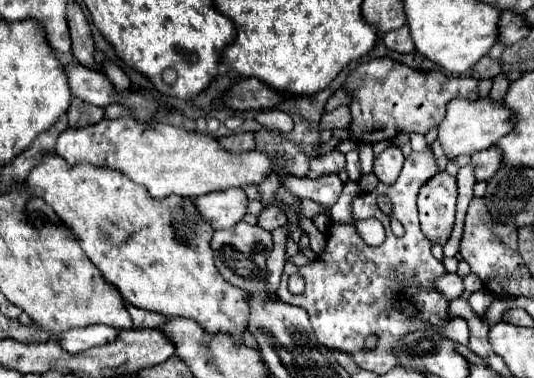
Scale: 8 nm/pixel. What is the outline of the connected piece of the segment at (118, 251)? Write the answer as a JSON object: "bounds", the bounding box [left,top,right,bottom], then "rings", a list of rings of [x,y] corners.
{"bounds":[27,151,249,337],"rings":[[[55,151],[45,153],[41,163],[33,167],[27,177],[27,185],[35,197],[41,197],[51,205],[59,219],[75,231],[85,255],[103,273],[103,277],[119,289],[125,301],[167,317],[191,317],[209,333],[227,331],[241,337],[241,331],[247,327],[249,303],[245,291],[221,279],[209,247],[213,227],[199,215],[199,211],[195,211],[195,197],[167,195],[163,199],[151,199],[143,185],[133,183],[121,171],[83,163],[71,167],[65,159],[59,159]]]}

